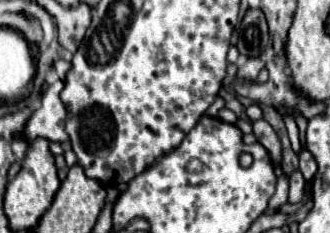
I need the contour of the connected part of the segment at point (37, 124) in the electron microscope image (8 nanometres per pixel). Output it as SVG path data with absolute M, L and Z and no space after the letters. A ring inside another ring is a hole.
M57 80L45 90L41 108L37 108L33 112L33 116L29 118L29 122L25 124L27 140L39 138L39 136L49 138L51 142L63 142L63 144L69 140L69 134L65 132L65 120L67 120L69 112L67 112L67 106L59 98L63 86L65 84L61 80Z

